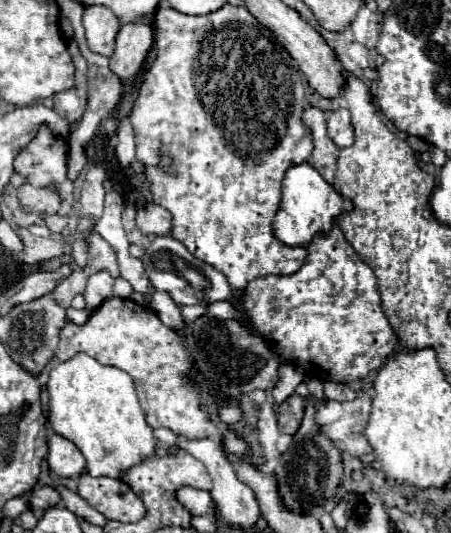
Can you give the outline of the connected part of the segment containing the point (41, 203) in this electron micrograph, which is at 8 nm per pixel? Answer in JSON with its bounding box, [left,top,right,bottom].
[19,184,61,214]

